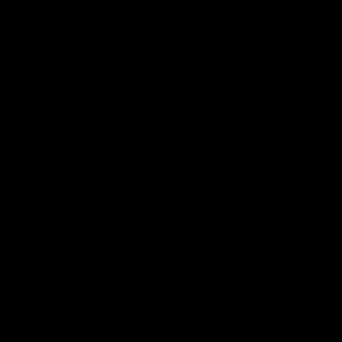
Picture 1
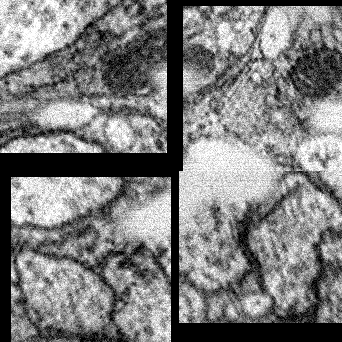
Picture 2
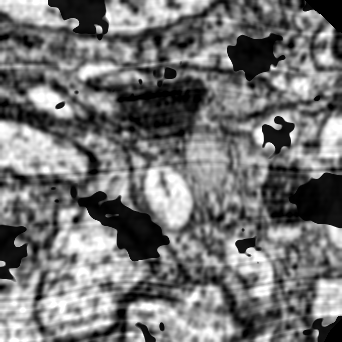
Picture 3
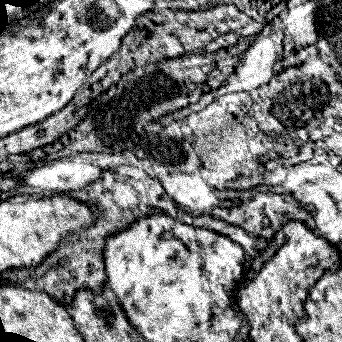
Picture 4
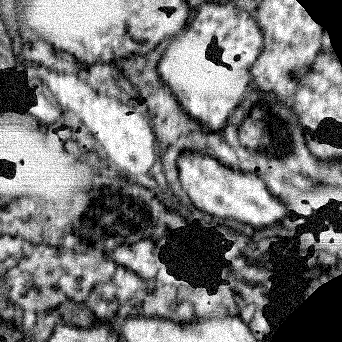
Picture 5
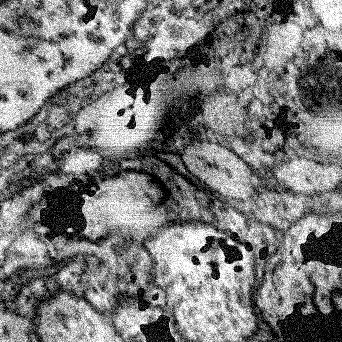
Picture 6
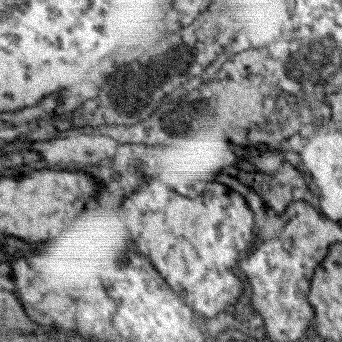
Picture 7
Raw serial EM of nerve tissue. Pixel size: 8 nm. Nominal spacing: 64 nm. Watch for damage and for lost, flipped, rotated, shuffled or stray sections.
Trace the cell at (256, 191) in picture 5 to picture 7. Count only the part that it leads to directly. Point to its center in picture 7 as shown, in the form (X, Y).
(38, 208)

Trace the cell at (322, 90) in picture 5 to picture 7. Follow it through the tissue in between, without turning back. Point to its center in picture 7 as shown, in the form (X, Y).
(64, 293)

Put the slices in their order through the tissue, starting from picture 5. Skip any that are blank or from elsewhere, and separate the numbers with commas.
5, 6, 3, 2, 4, 7

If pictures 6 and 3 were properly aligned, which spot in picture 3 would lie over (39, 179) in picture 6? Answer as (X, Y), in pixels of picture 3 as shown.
(3, 84)

